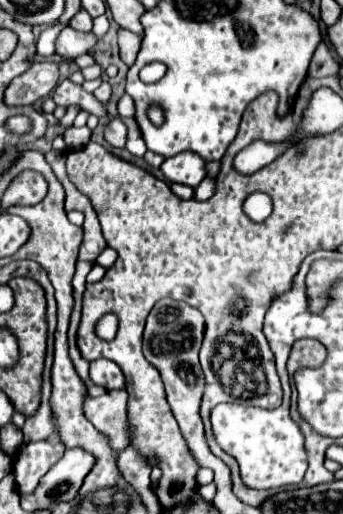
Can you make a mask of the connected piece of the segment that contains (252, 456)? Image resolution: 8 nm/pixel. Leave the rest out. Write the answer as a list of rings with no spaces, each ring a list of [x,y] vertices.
[[[284,380],[282,386],[284,386],[282,404],[274,410],[254,408],[242,398],[237,398],[234,402],[218,404],[210,414],[216,442],[222,446],[224,452],[238,460],[242,480],[248,488],[272,490],[300,484],[308,470],[308,452],[304,446],[304,436],[298,424],[288,414],[290,406],[288,382]]]

